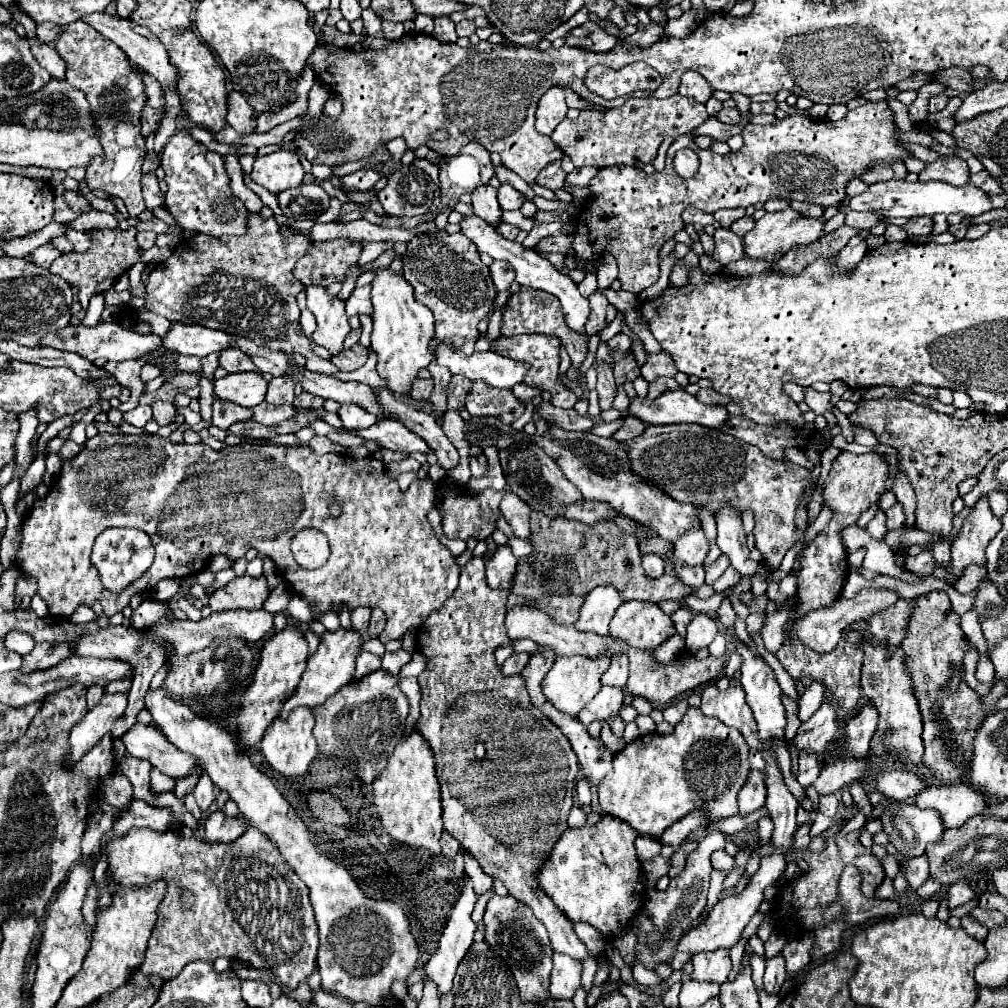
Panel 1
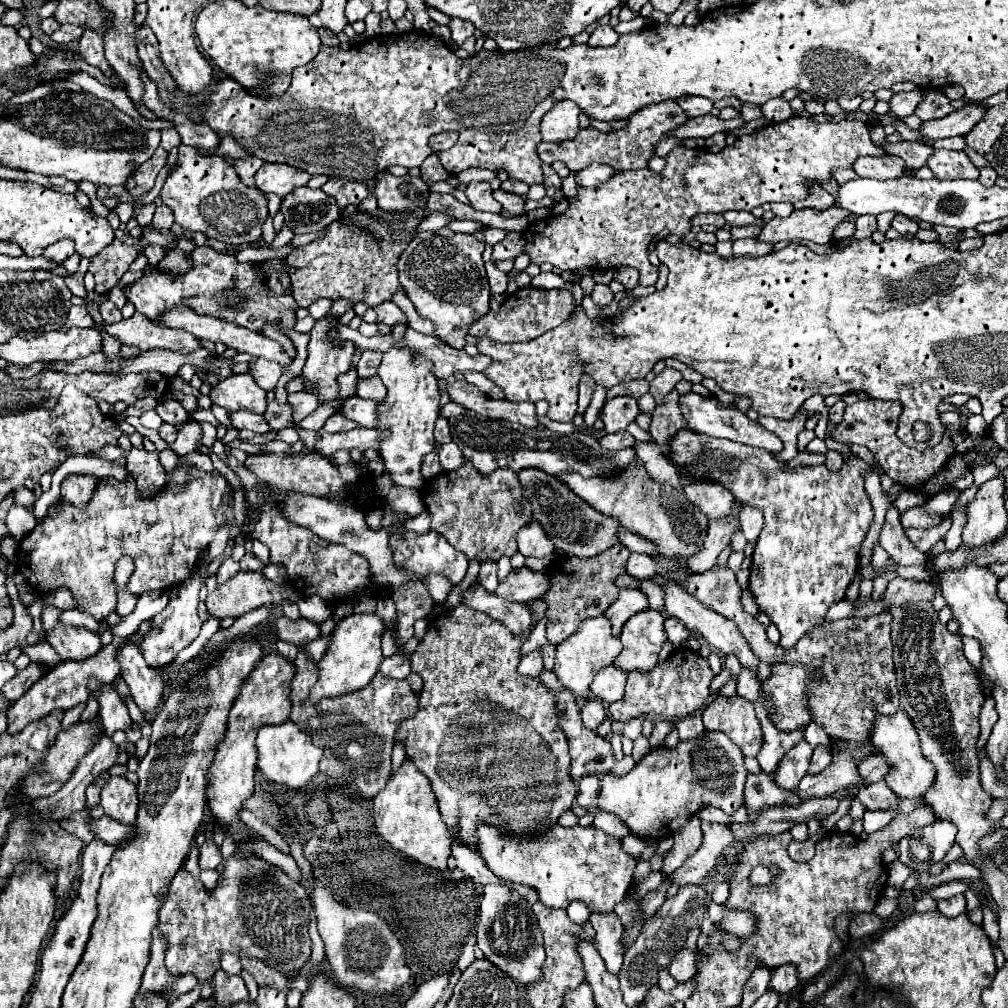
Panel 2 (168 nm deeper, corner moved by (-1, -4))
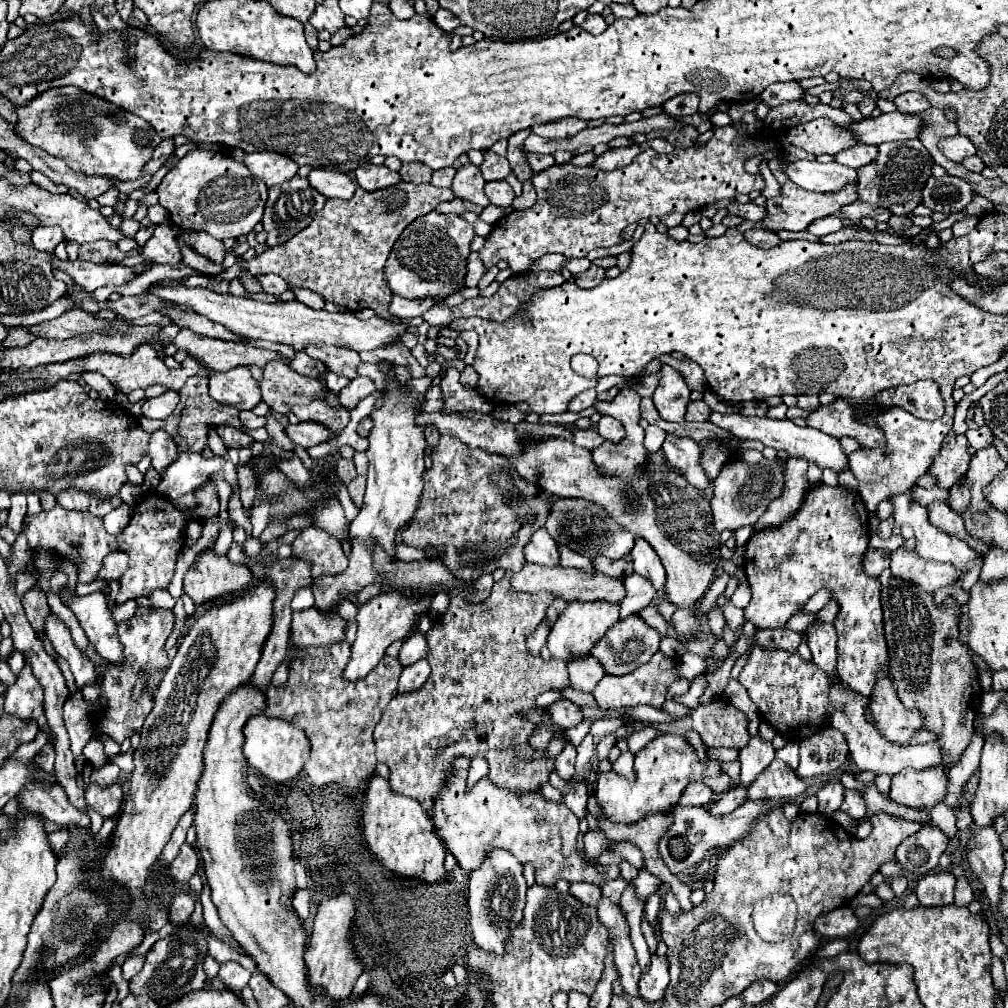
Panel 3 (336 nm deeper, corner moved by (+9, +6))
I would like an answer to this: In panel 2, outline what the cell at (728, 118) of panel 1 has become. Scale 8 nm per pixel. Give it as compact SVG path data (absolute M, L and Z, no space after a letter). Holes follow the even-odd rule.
M702 116L702 118L690 118L688 122L684 122L682 126L666 132L666 138L674 136L680 140L686 138L710 138L716 132L728 132L728 130L736 130L742 128L746 122L742 118L734 118L734 120L720 120L718 116Z

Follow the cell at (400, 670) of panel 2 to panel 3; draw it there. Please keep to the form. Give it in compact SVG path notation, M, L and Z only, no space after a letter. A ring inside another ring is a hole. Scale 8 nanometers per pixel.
M410 634L404 644L402 644L402 650L398 654L398 660L402 666L408 666L408 664L414 664L416 660L422 660L426 654L426 640L424 640L424 634Z

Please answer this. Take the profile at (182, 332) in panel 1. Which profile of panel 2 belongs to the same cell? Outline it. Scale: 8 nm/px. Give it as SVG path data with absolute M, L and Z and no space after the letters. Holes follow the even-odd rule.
M138 312L132 318L120 320L116 324L104 322L100 330L108 332L116 340L120 340L122 344L136 346L140 350L168 348L168 350L176 350L176 352L192 352L194 348L200 346L198 338L190 336L190 332L158 326L150 318L138 316Z

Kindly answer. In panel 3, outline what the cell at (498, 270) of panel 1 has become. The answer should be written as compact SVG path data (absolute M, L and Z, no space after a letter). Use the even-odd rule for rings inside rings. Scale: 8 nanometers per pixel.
M470 252L468 256L468 274L466 274L466 286L478 286L480 278L486 274L484 264L480 262L478 252Z

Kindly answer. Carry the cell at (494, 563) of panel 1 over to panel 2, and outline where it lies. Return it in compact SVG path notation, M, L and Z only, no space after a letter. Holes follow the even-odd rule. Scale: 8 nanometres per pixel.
M522 568L518 574L510 574L506 582L496 588L496 596L512 600L512 602L530 602L542 598L550 590L550 578L544 572L534 572L530 568Z

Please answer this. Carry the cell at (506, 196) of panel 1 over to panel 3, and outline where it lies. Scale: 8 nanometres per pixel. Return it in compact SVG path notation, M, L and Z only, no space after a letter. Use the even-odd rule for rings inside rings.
M506 180L486 182L486 196L494 206L502 206L502 208L508 208L514 200L514 192Z

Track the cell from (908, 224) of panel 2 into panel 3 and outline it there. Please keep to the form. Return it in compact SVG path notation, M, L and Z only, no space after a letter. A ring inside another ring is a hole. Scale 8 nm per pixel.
M857 200L842 208L842 216L848 218L848 220L856 225L859 224L864 217L874 218L874 220L878 220L878 222L888 222L890 216L892 216L892 212Z

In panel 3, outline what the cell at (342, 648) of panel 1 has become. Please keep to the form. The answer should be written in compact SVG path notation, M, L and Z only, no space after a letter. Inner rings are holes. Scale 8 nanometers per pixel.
M386 592L386 594L378 594L376 598L360 604L358 612L356 612L356 622L358 622L358 632L356 632L356 642L352 644L352 656L350 662L344 668L344 678L354 682L364 678L384 656L384 650L394 642L394 640L402 640L408 636L408 632L412 630L412 626L418 622L418 616L430 610L430 594L426 592L424 598L418 602L414 602L412 596L404 596L398 592Z

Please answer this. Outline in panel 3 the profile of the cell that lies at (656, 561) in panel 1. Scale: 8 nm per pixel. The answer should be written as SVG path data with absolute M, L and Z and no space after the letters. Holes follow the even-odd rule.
M598 556L594 560L594 566L598 572L606 574L606 576L612 576L612 578L626 578L628 574L632 574L632 556L624 556L624 558L618 558L618 560L612 560L612 558L604 558L604 556Z

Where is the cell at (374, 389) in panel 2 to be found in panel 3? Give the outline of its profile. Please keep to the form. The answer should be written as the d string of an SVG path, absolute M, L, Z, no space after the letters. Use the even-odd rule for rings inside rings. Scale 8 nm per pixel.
M308 346L306 348L306 354L324 362L326 368L330 372L336 372L338 376L344 376L348 380L356 378L358 372L356 372L356 366L360 364L360 356L358 352L352 352L352 350L340 350L336 346Z

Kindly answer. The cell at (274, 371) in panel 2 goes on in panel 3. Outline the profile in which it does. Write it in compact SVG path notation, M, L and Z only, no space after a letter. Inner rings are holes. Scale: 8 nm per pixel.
M280 360L268 362L268 366L264 366L260 378L260 390L262 400L282 414L288 414L294 404L308 404L314 400L314 396L324 392L320 382L296 374Z

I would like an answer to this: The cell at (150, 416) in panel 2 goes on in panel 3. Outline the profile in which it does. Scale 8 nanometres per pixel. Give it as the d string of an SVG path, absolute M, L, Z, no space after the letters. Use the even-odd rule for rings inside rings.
M166 390L162 396L158 398L150 398L142 404L142 416L148 418L168 418L172 414L172 410L178 404L178 392L174 390Z

